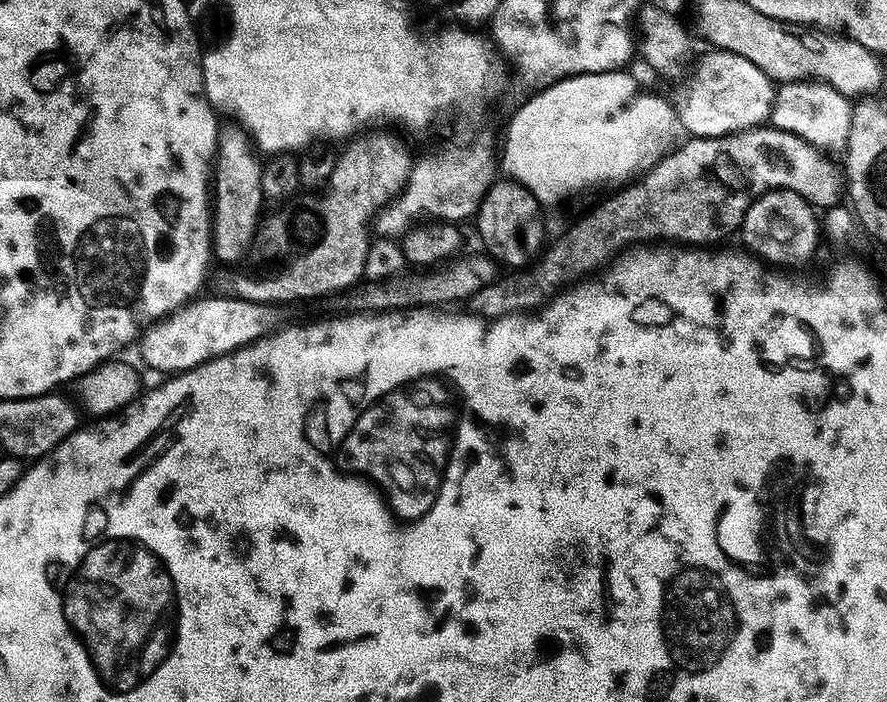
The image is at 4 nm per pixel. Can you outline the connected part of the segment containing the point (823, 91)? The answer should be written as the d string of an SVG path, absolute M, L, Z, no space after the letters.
M810 80L784 82L776 88L776 100L772 103L771 127L794 134L817 149L821 154L843 153L848 147L853 105L849 97L838 94L825 84Z

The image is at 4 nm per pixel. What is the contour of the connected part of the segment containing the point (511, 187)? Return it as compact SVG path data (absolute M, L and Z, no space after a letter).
M507 178L497 179L489 186L482 198L480 209L474 217L474 225L480 231L480 240L484 248L508 270L524 270L541 255L545 247L544 216L542 206L534 196L520 184Z

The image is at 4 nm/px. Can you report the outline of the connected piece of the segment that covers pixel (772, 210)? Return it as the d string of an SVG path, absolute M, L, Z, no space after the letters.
M771 189L755 197L744 212L739 236L751 255L776 268L792 268L806 263L820 243L820 222L813 205L801 195L784 189Z

